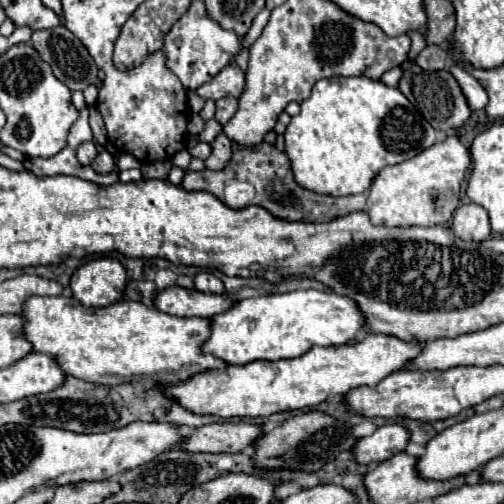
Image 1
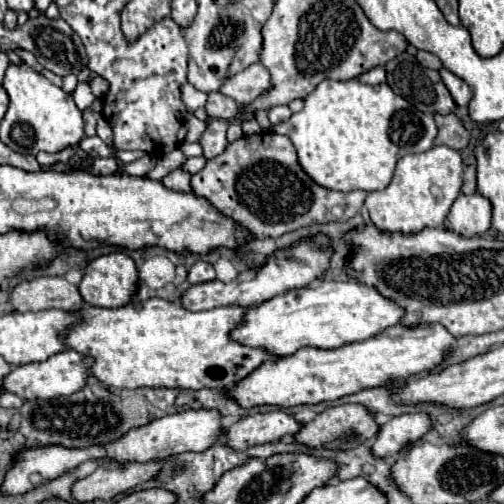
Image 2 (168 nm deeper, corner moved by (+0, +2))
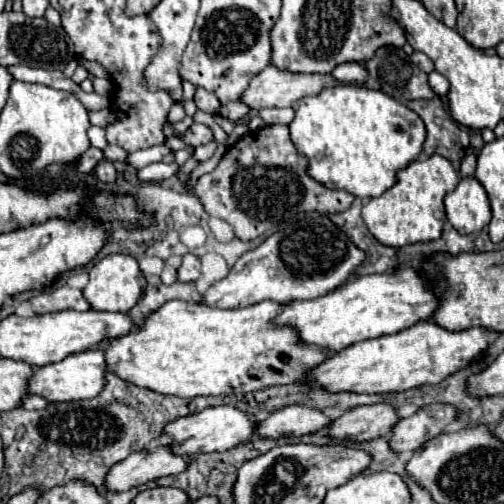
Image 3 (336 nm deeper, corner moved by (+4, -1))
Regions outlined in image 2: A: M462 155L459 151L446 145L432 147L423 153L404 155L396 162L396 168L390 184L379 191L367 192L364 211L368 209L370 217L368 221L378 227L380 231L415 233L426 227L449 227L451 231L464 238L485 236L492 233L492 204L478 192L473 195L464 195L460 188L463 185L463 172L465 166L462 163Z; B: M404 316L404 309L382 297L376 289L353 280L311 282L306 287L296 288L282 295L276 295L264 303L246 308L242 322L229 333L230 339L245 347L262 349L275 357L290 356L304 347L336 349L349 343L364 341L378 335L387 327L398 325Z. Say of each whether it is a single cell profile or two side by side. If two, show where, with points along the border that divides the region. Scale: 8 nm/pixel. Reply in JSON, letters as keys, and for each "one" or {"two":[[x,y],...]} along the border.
{"A":{"two":[[461,194],[451,204],[446,215],[446,224]]},"B":"one"}

